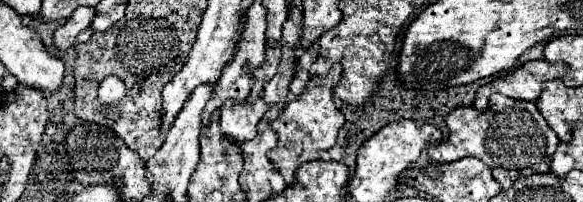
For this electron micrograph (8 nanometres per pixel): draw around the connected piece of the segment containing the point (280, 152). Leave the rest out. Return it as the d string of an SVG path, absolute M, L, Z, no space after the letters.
M335 64L327 76L311 76L303 96L289 100L283 112L271 122L271 128L277 132L277 146L269 150L269 160L277 166L287 184L295 180L295 170L311 160L319 160L321 150L329 150L335 144L337 132L345 122L345 116L333 102L333 86L341 78L341 66Z

